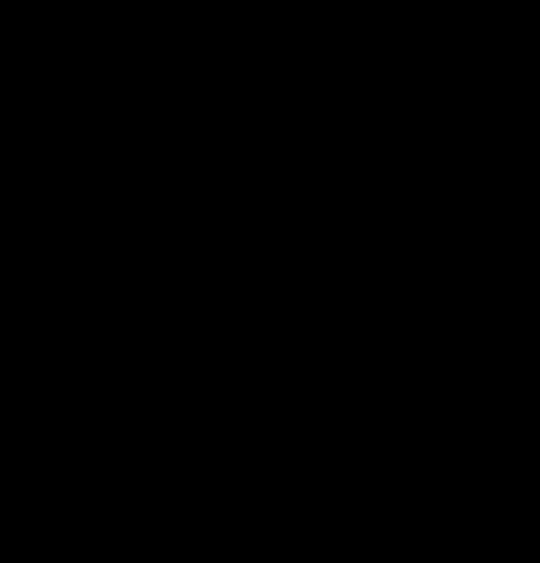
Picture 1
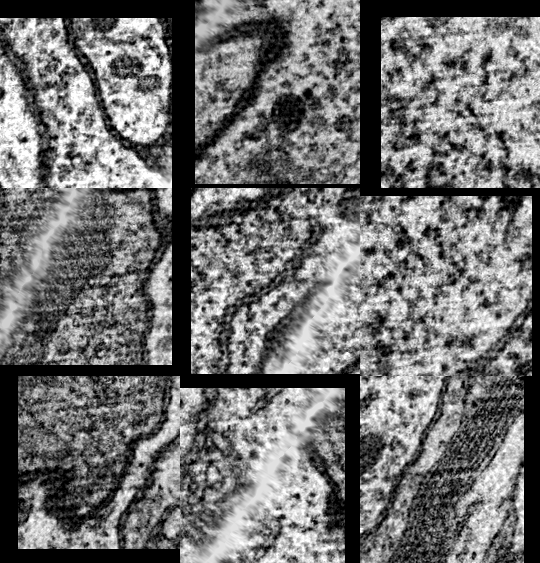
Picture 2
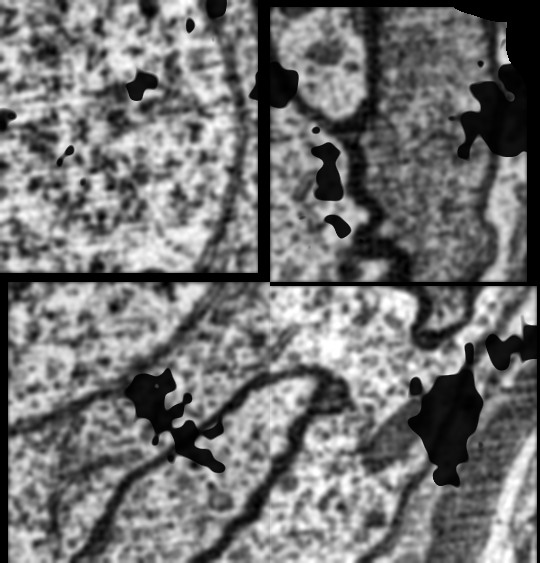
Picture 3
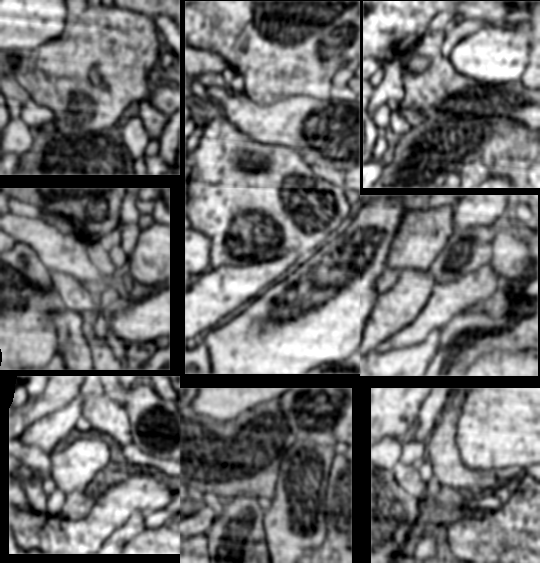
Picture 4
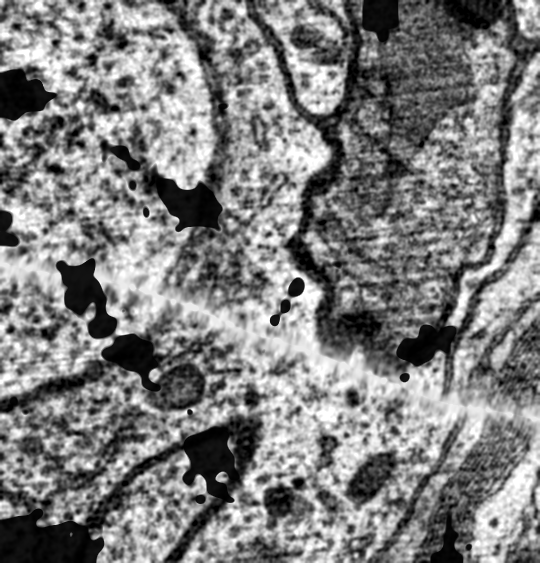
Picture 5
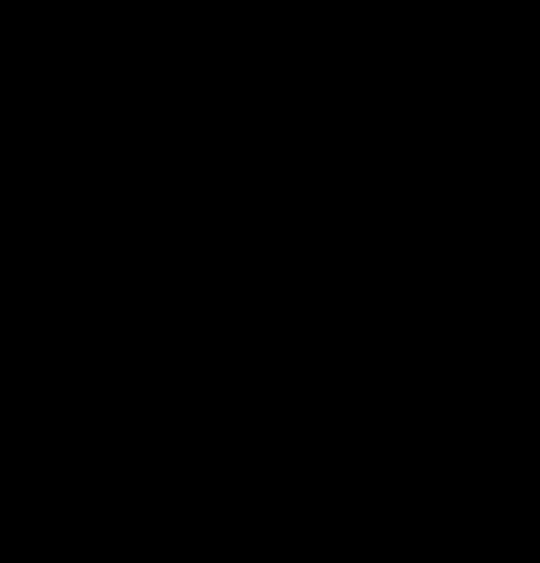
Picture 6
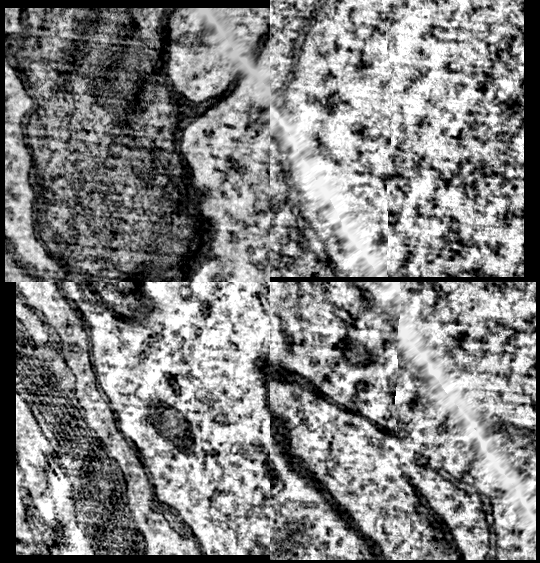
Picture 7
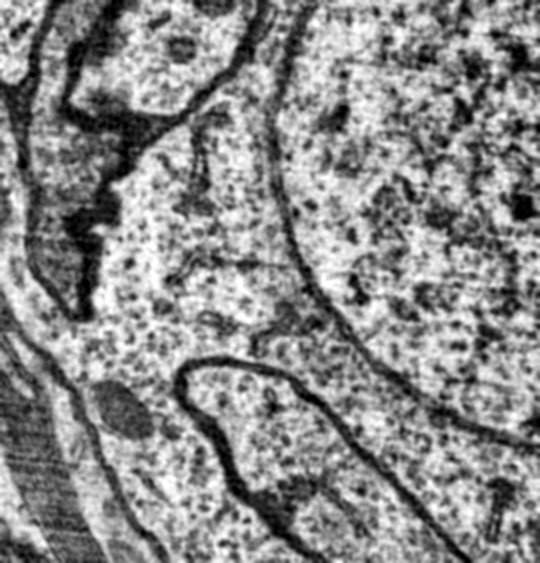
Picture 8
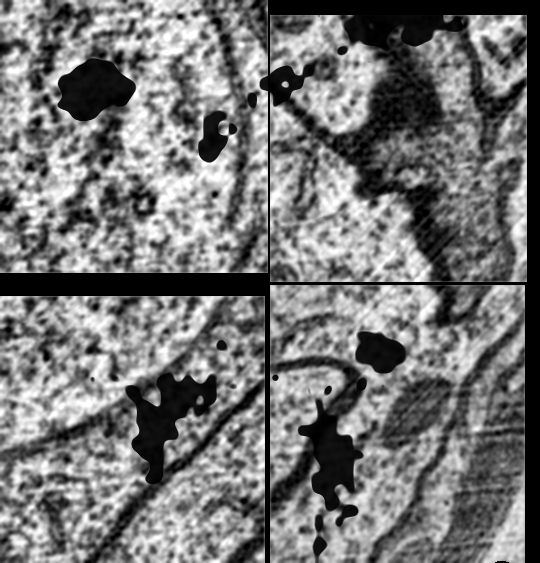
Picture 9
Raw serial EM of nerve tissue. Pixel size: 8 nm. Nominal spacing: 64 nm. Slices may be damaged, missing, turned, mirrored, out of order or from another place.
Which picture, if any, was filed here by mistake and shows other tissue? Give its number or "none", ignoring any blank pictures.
4

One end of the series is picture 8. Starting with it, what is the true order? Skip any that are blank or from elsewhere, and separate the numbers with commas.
8, 9, 3, 7, 2, 5

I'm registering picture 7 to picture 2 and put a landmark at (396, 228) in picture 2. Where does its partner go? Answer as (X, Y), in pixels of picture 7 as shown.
(479, 231)

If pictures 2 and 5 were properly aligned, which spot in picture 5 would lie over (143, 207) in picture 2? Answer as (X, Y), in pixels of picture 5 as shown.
(497, 35)

